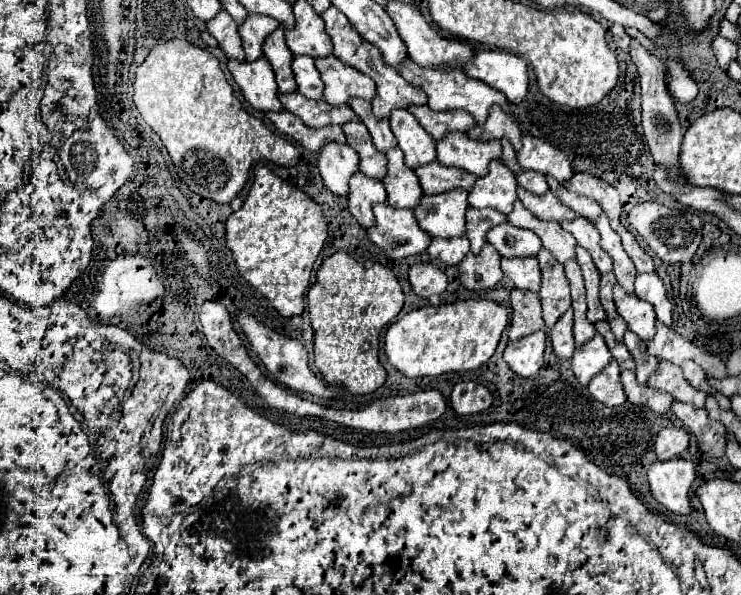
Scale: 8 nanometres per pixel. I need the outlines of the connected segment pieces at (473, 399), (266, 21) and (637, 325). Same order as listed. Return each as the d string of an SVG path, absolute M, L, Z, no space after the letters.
M471 380L455 384L453 392L449 396L449 404L461 416L483 412L491 406L491 402L493 402L491 392L485 386L481 386L477 382L471 382Z
M249 14L247 20L239 26L239 34L243 40L245 56L247 62L255 62L263 56L263 40L275 32L277 20L271 20L269 16L259 16L259 14Z
M615 284L613 298L617 312L623 316L629 330L633 330L643 342L651 340L651 336L655 336L655 322L657 322L651 304L643 302L635 294L627 294L619 284Z

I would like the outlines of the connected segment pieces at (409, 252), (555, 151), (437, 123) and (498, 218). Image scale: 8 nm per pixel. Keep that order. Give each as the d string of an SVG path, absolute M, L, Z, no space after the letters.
M375 204L373 208L377 226L367 234L383 252L395 260L421 254L431 244L431 236L419 228L413 210L397 210L389 204Z
M529 134L523 136L523 148L517 152L517 160L521 168L537 170L545 176L553 176L559 184L565 184L573 176L571 164L559 148Z
M409 106L409 112L419 120L419 124L435 140L441 140L443 136L447 136L447 132L463 132L463 134L467 134L471 128L475 128L475 118L471 118L463 110L433 112L427 106Z
M469 208L467 210L467 238L471 240L471 252L481 252L483 244L487 244L487 232L507 222L507 218L501 212L495 212L491 208Z

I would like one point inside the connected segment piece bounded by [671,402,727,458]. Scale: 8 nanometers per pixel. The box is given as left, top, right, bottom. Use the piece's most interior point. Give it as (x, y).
(710, 435)

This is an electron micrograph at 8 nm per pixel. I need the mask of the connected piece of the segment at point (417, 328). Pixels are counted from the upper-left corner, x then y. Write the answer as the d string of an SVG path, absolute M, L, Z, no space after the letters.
M463 300L425 306L405 314L385 332L385 354L393 368L407 378L475 370L485 364L501 340L509 312L493 300Z

